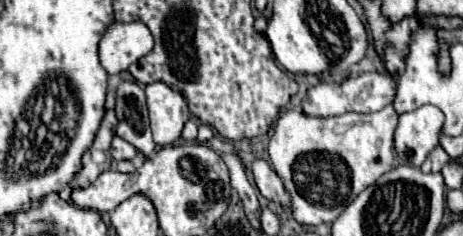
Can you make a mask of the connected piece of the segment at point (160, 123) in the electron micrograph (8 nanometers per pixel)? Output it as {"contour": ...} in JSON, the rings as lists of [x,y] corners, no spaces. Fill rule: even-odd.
{"contour":[[[152,83],[146,85],[146,103],[154,143],[174,143],[180,137],[184,123],[190,119],[190,111],[182,95],[164,83]]]}

